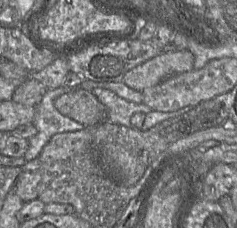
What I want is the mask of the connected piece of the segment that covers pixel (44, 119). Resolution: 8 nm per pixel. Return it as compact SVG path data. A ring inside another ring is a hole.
M67 86L48 89L40 104L35 108L33 124L37 128L37 134L28 139L29 147L24 154L26 162L37 158L55 134L80 131L86 128L83 124L62 115L54 106L56 98L72 89Z

